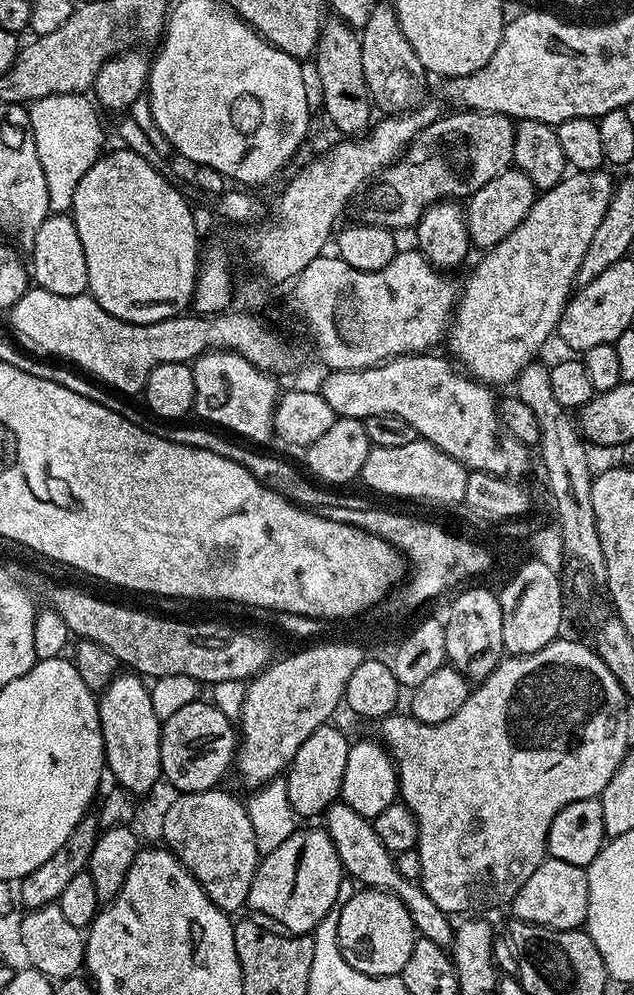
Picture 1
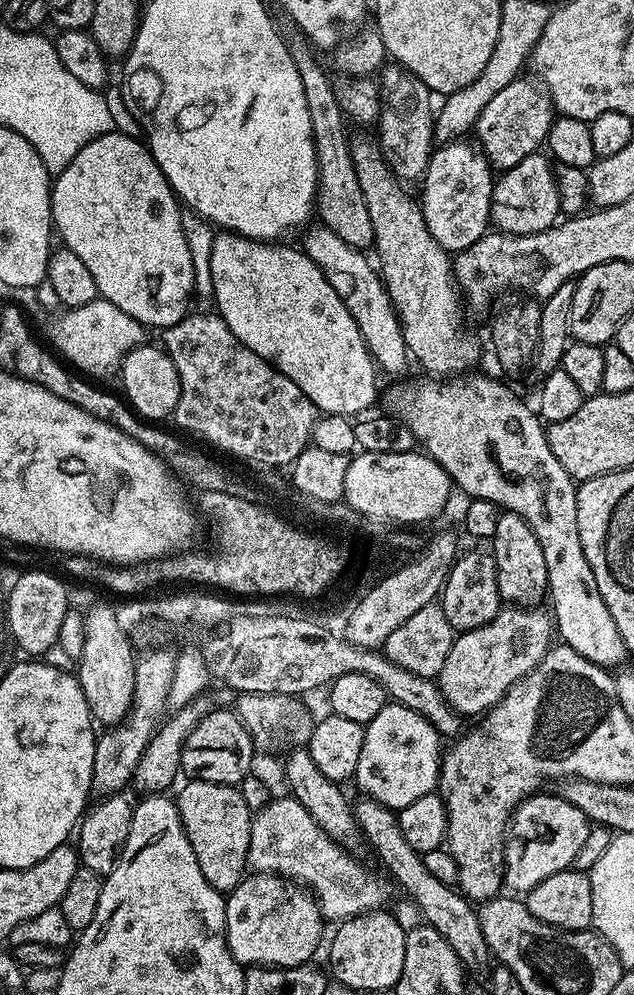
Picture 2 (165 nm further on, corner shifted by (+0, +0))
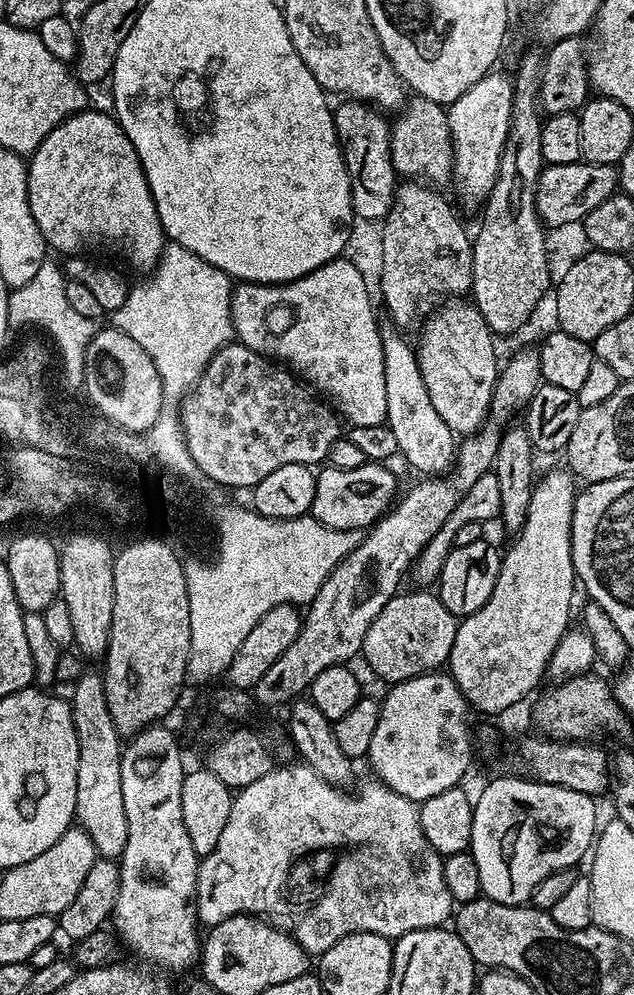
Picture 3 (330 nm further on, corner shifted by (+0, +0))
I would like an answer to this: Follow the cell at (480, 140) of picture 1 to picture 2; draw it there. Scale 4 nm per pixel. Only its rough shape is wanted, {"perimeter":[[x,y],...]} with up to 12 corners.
{"perimeter":[[527,78],[478,114],[474,140],[493,169],[539,153],[552,99]]}

